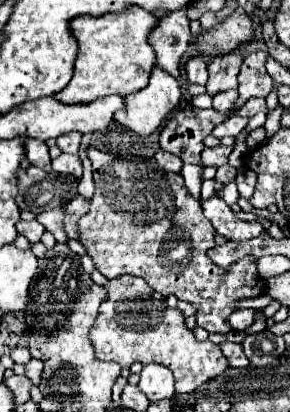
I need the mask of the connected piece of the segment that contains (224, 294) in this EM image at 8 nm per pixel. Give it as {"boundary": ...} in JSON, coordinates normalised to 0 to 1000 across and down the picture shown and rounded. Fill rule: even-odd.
{"boundary":[[[321,354],[300,359],[300,379],[321,393],[328,471],[314,481],[314,510],[272,534],[279,553],[272,583],[293,592],[334,655],[376,680],[424,665],[486,670],[534,709],[562,718],[603,714],[617,728],[666,733],[679,743],[679,791],[707,796],[714,806],[762,806],[762,811],[790,806],[797,791],[783,772],[824,748],[814,733],[897,716],[893,665],[879,646],[886,626],[866,619],[834,626],[793,655],[748,650],[748,643],[714,626],[714,607],[741,597],[741,558],[734,544],[707,534],[686,485],[652,476],[624,437],[624,422],[569,417],[562,408],[541,403],[528,383],[410,388],[390,374],[348,369]]]}

